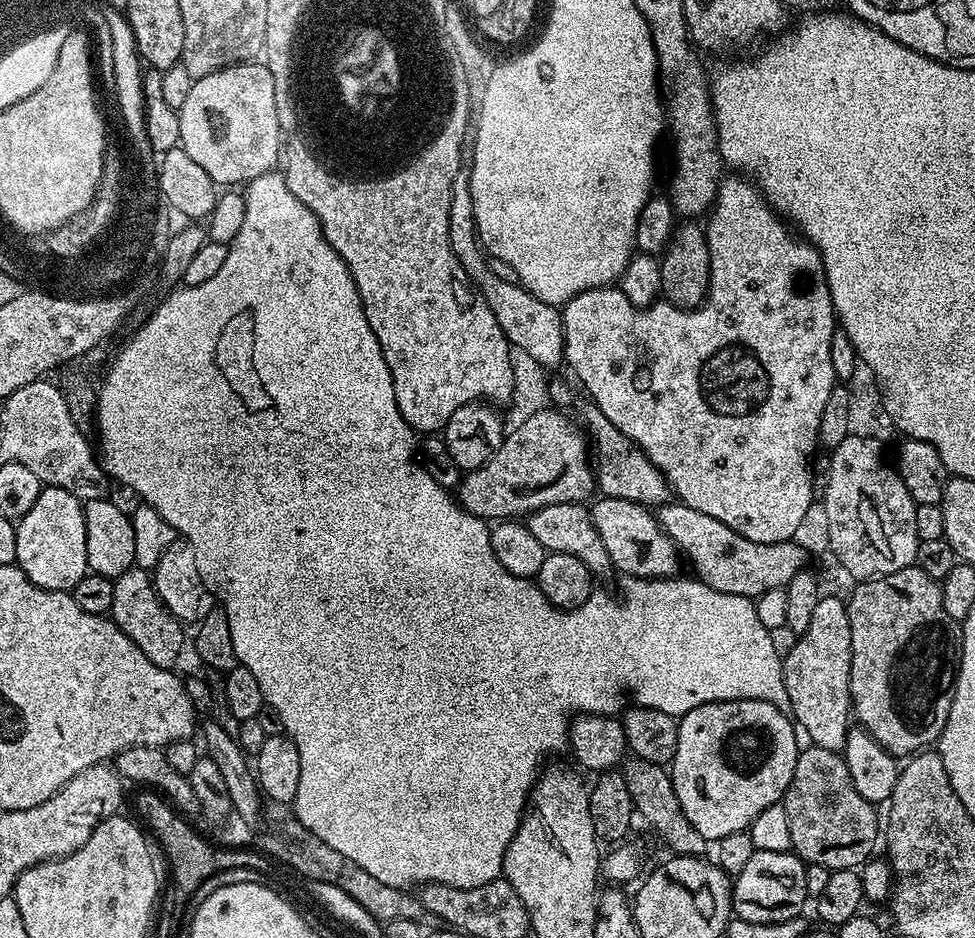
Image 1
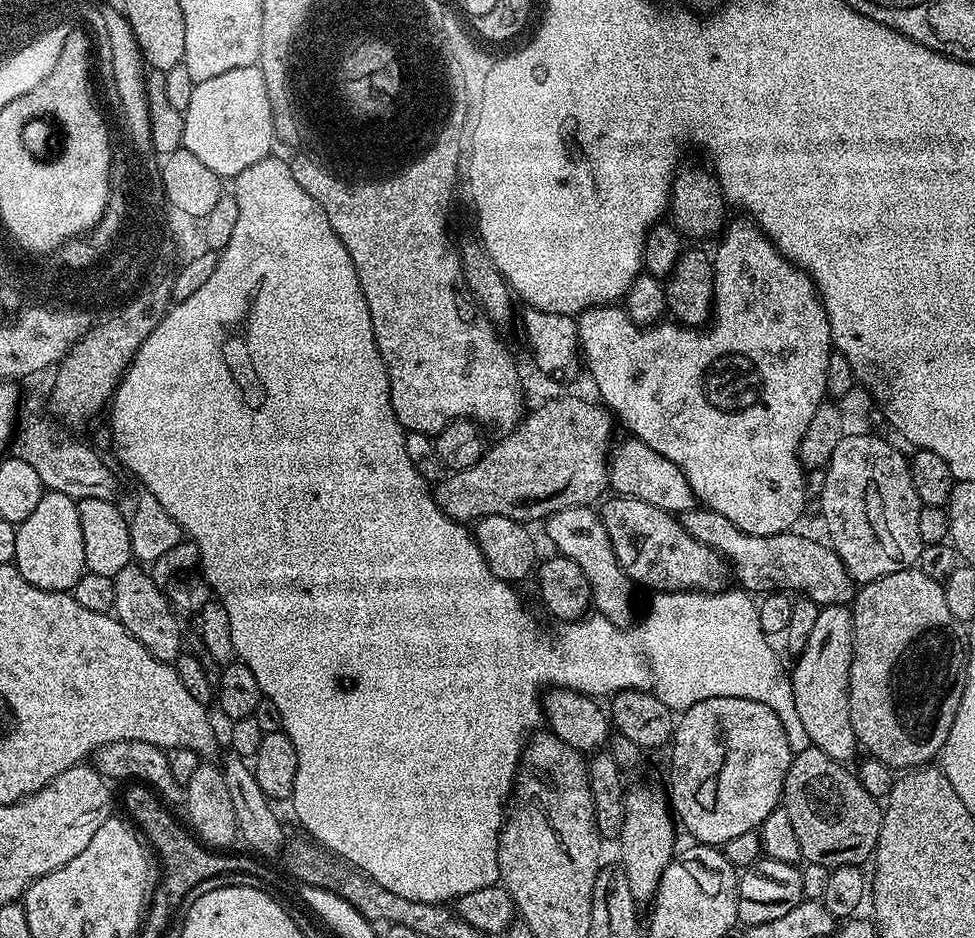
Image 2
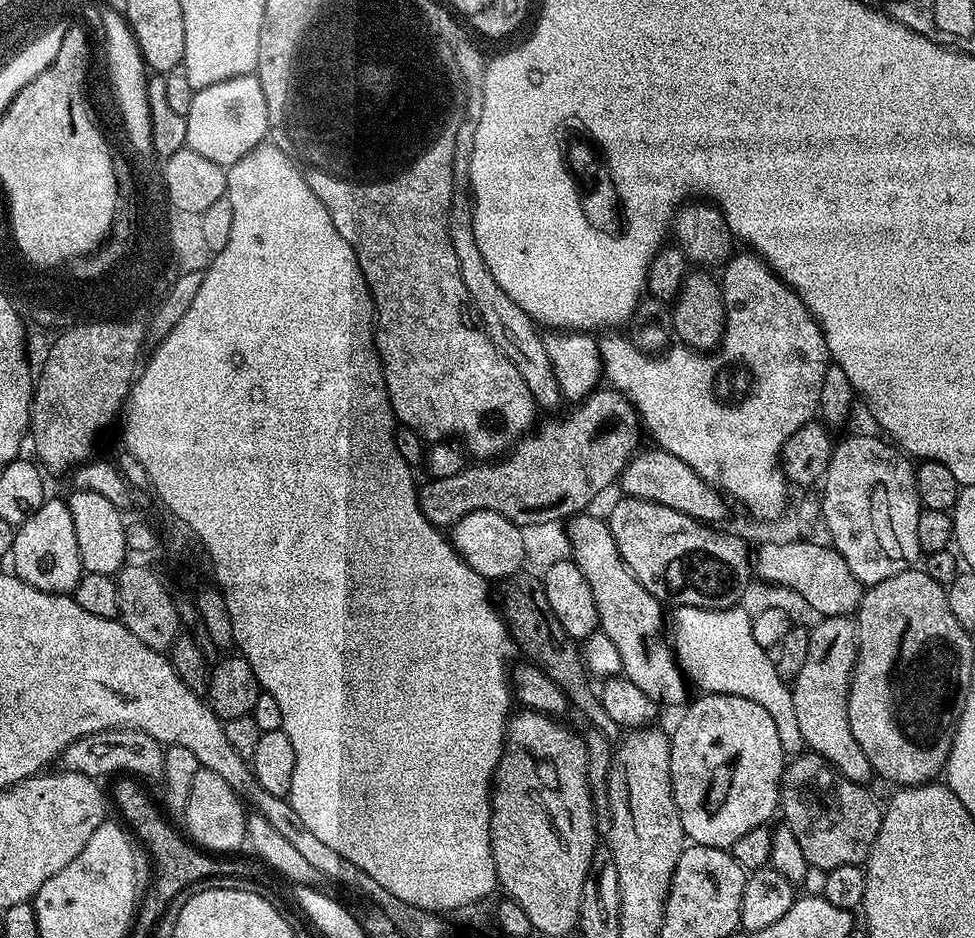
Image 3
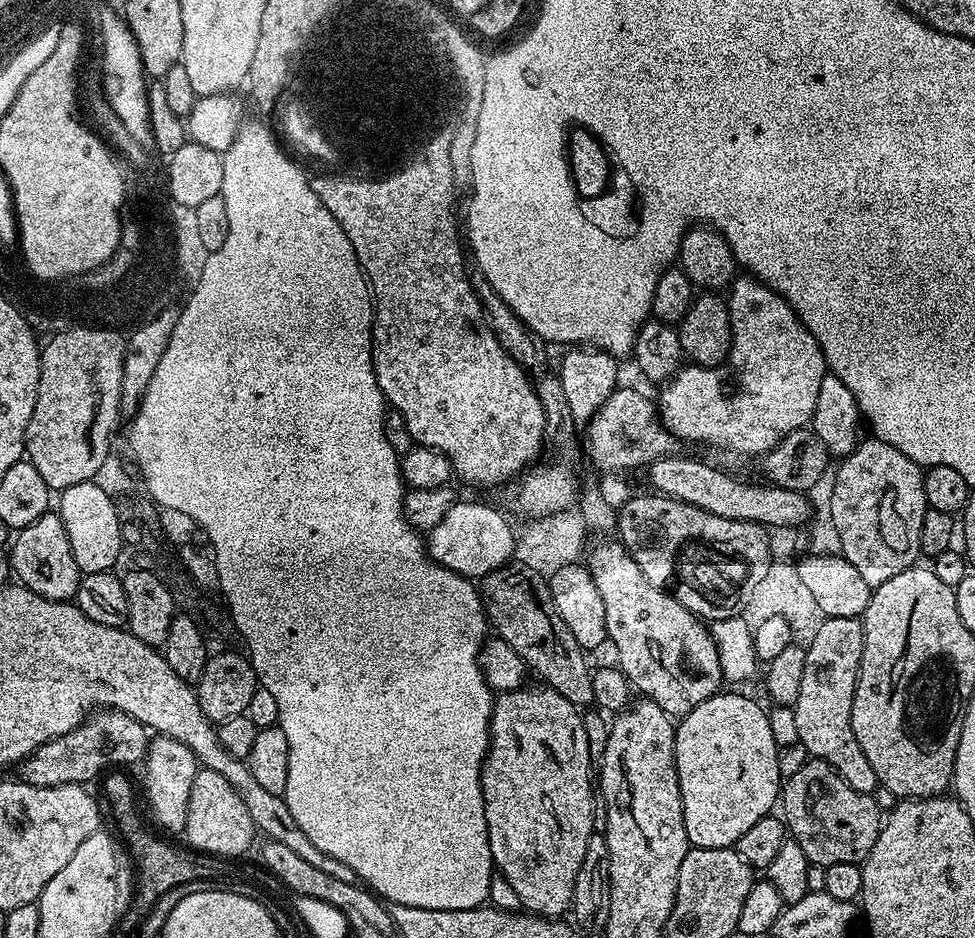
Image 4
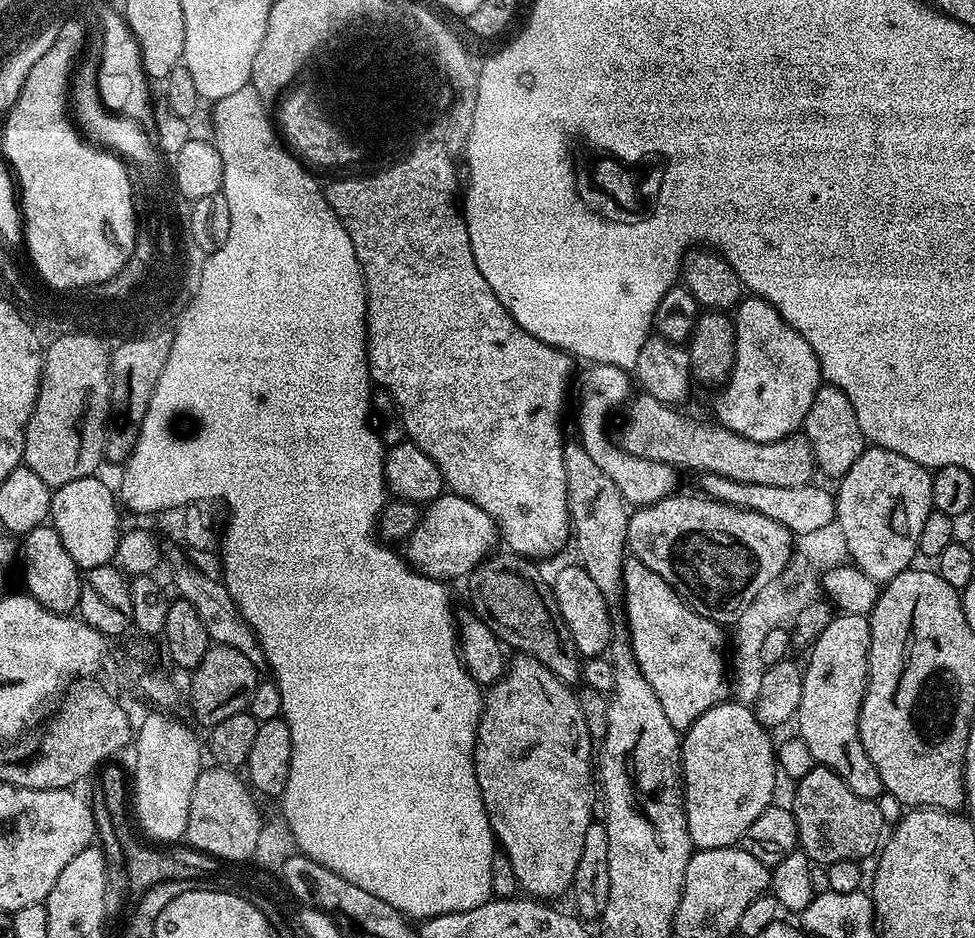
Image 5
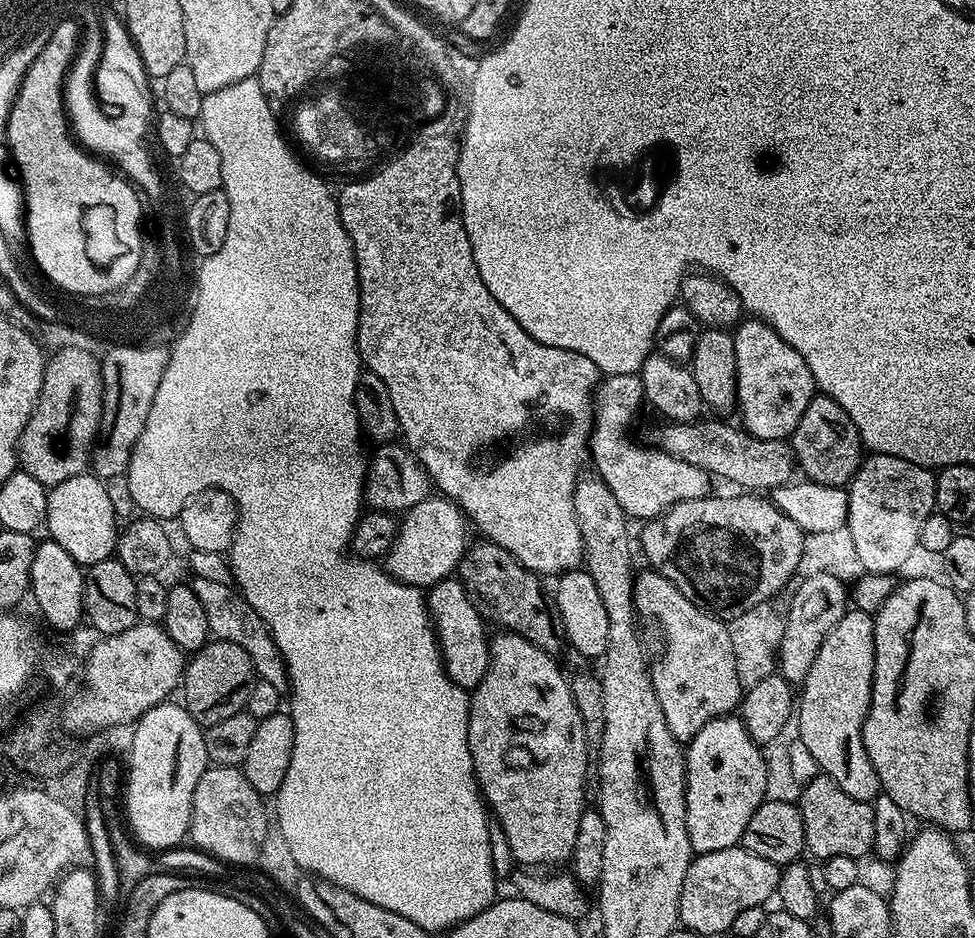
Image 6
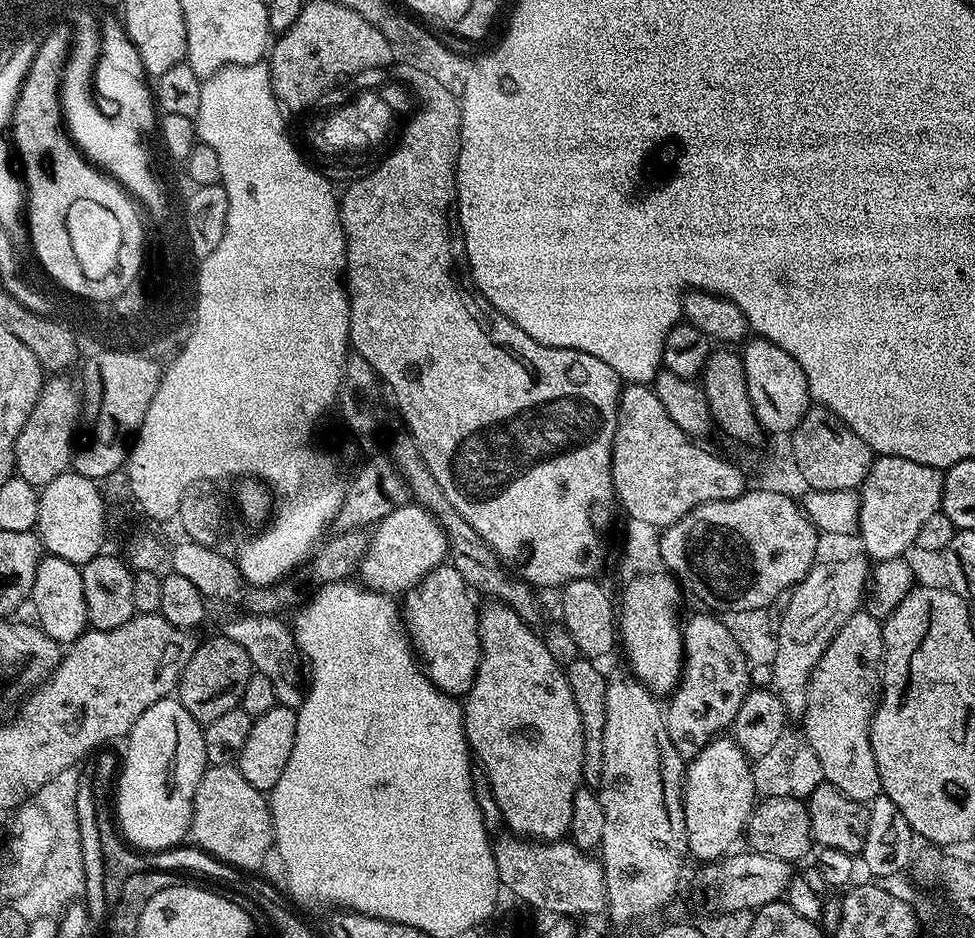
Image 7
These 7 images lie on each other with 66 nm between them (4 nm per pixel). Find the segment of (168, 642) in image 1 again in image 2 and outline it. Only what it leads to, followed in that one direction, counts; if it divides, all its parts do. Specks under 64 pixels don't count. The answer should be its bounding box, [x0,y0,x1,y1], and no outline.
[114,563,182,662]

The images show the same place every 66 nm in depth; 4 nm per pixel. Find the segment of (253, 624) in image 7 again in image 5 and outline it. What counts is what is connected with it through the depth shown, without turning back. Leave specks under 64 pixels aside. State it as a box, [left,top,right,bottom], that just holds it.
[166,542,264,666]

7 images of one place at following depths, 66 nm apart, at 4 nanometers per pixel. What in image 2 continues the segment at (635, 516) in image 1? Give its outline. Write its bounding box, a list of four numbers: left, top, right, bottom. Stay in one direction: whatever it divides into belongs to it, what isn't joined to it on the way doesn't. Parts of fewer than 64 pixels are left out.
[600,495,729,593]

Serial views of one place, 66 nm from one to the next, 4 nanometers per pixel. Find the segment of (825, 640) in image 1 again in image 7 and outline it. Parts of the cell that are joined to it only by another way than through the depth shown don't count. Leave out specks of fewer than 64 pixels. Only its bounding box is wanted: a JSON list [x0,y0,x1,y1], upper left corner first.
[802,610,884,802]

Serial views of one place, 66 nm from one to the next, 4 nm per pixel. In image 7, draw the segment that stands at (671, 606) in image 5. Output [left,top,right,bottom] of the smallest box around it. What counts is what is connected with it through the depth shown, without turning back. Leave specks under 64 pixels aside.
[664,610,751,762]

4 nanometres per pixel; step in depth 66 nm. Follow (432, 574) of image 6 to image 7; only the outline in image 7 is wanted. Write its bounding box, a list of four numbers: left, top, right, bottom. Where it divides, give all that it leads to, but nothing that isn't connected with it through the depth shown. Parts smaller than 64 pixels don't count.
[358,502,448,594]

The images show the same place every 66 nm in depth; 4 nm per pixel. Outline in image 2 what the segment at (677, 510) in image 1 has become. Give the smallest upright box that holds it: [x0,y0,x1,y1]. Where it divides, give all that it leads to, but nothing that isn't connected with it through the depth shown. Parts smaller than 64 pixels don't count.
[679,506,858,606]

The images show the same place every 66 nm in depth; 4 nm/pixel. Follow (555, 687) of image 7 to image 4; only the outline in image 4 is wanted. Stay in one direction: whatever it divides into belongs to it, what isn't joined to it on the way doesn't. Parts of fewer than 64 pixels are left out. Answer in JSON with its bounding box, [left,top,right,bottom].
[480,686,594,918]

